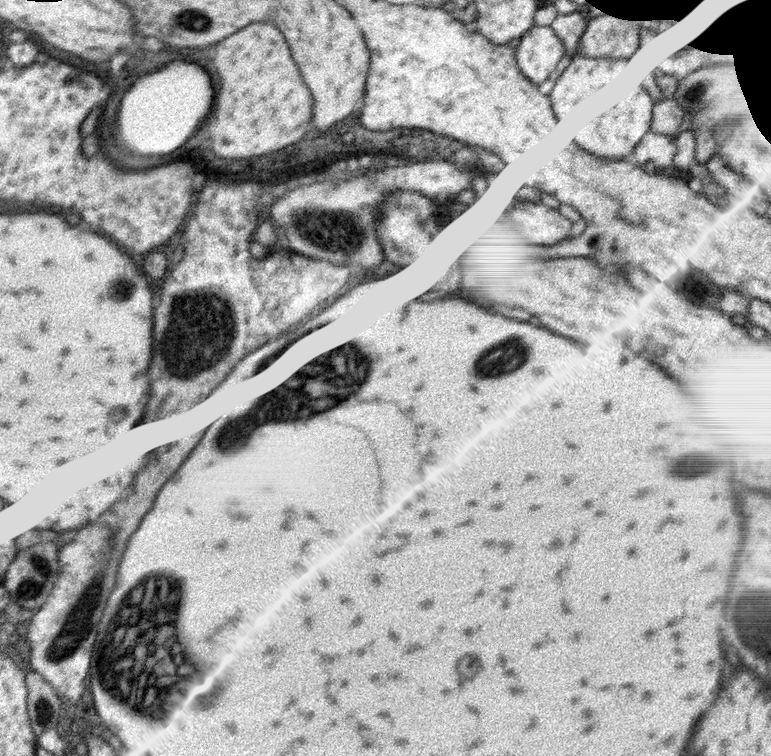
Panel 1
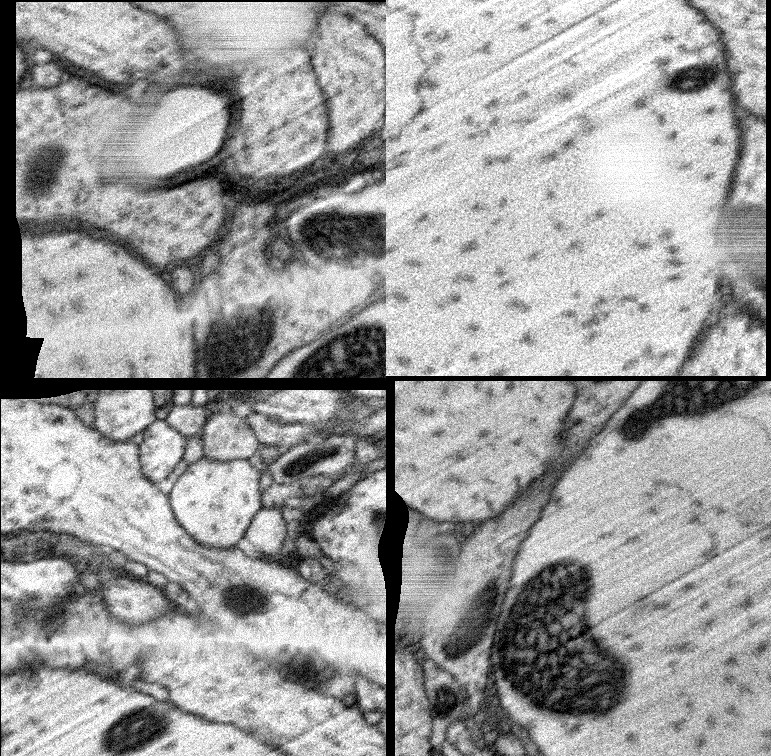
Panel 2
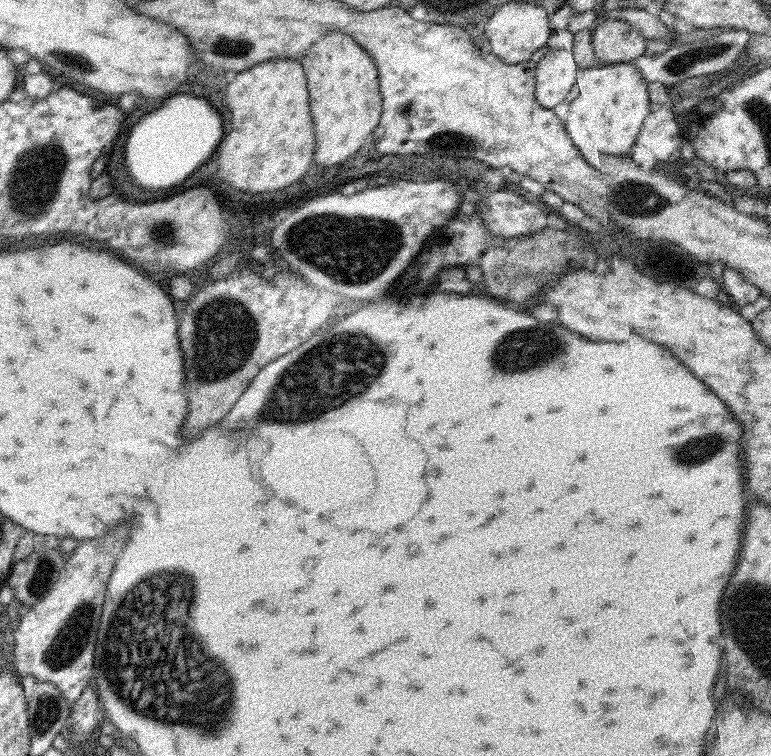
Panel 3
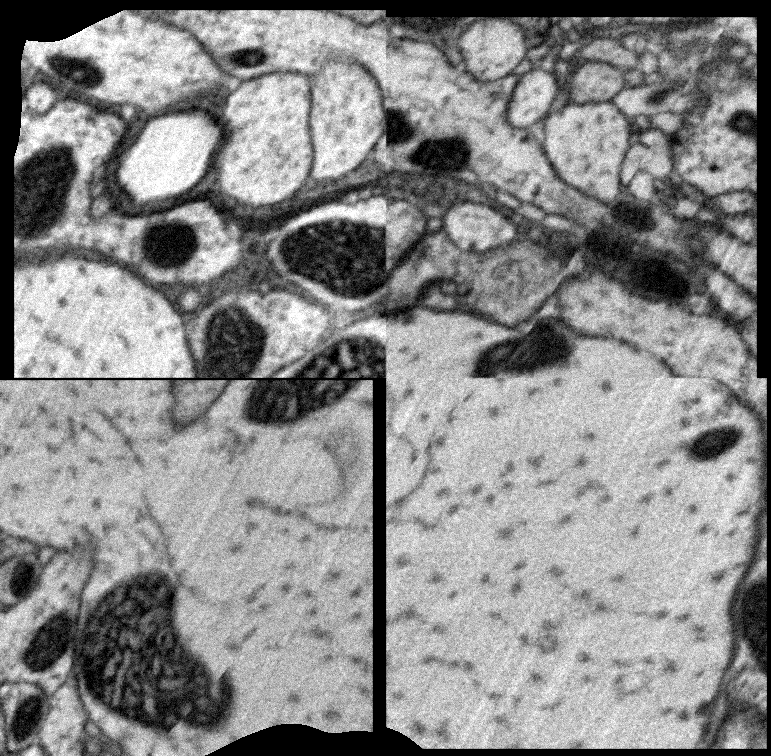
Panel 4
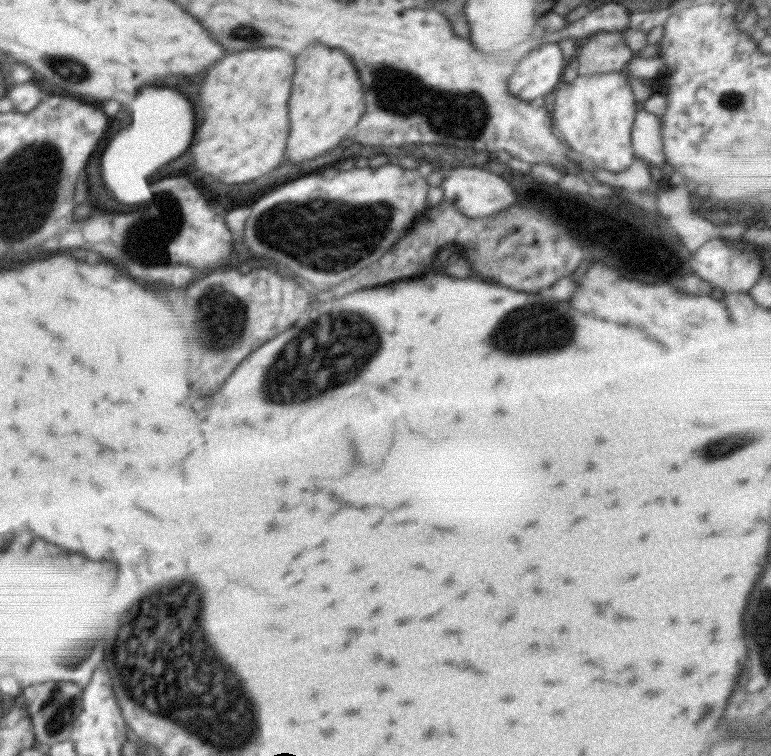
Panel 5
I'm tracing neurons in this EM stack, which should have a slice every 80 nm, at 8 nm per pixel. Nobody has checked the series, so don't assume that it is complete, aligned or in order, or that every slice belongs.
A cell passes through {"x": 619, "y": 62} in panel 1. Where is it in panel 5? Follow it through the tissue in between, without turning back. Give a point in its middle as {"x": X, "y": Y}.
{"x": 595, "y": 115}

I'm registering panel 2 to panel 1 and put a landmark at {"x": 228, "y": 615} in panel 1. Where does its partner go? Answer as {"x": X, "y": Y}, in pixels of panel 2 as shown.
{"x": 631, "y": 606}

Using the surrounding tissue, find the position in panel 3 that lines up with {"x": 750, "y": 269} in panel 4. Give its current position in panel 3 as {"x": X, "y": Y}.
{"x": 756, "y": 251}

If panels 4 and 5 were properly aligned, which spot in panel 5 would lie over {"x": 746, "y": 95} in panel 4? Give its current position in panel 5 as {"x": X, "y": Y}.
{"x": 744, "y": 78}

